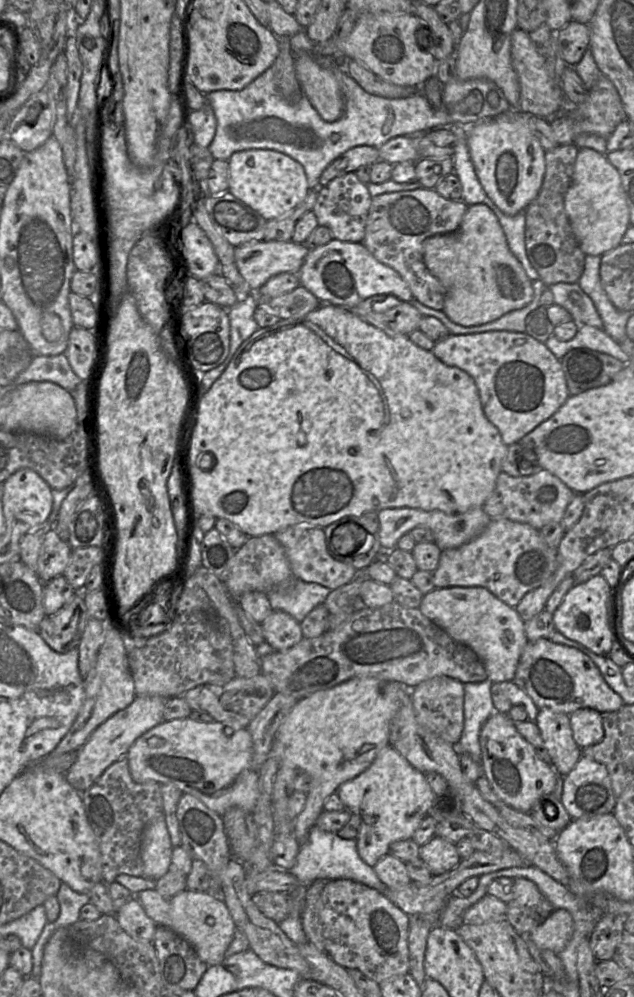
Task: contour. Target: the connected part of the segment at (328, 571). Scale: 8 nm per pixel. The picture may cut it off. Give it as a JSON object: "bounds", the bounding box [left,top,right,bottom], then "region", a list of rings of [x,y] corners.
{"bounds":[273,524,357,591],"region":[[[296,524],[273,535],[284,548],[293,575],[305,582],[317,583],[332,591],[350,583],[357,574],[354,567],[338,562],[329,555],[323,528]]]}

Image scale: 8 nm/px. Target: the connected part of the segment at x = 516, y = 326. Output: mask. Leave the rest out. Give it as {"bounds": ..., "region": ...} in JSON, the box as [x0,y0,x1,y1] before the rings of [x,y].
{"bounds":[410,278,547,335],"region":[[[540,278],[533,280],[532,286],[534,290],[534,298],[528,305],[521,309],[508,312],[493,322],[478,326],[458,325],[449,319],[442,310],[427,307],[418,302],[416,299],[413,299],[410,303],[415,306],[423,316],[432,316],[439,319],[448,328],[450,334],[463,335],[489,331],[526,332],[526,317],[531,311],[540,306],[540,297],[547,288]]]}

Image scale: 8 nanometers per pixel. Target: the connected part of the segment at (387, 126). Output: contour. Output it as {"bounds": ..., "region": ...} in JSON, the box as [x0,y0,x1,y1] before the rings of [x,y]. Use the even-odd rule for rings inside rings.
{"bounds":[205,56,511,190],"region":[[[323,56],[314,57],[321,67],[331,69],[340,84],[340,88],[345,100],[345,110],[343,115],[334,122],[323,120],[316,109],[311,105],[305,95],[297,102],[289,102],[282,98],[275,89],[274,73],[272,66],[253,80],[249,85],[240,91],[219,90],[209,92],[205,95],[206,102],[214,111],[216,117],[215,136],[208,147],[215,160],[228,161],[233,153],[249,149],[269,149],[284,153],[300,163],[304,170],[310,190],[319,188],[320,176],[325,168],[335,159],[351,148],[357,146],[371,146],[379,149],[390,139],[404,135],[422,135],[423,133],[438,127],[450,127],[452,125],[462,125],[469,127],[483,119],[488,119],[500,115],[511,107],[506,100],[501,89],[488,79],[470,79],[462,80],[455,76],[451,81],[444,84],[442,95],[443,107],[434,110],[427,98],[421,93],[415,93],[407,98],[390,99],[367,93],[363,90],[353,78],[346,72],[344,66],[336,63],[335,57]],[[478,90],[483,97],[482,109],[478,114],[449,113],[447,107],[462,101],[472,91]],[[491,91],[499,95],[498,105],[493,107],[488,102],[488,96]]]}

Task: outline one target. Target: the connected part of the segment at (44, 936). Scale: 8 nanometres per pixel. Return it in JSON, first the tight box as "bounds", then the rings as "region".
{"bounds":[31,883,90,979],"region":[[[61,883],[59,891],[56,895],[60,905],[60,914],[56,921],[47,922],[37,943],[33,947],[33,969],[31,976],[38,979],[41,974],[42,959],[44,955],[44,947],[52,934],[60,928],[68,928],[81,919],[81,908],[90,903],[89,894],[74,891],[66,883]]]}

